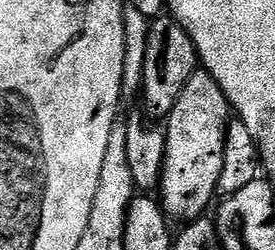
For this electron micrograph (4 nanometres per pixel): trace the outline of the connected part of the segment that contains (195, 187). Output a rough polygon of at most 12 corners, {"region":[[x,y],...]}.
{"region":[[195,70],[165,119],[157,191],[172,220],[208,214],[233,108]]}

